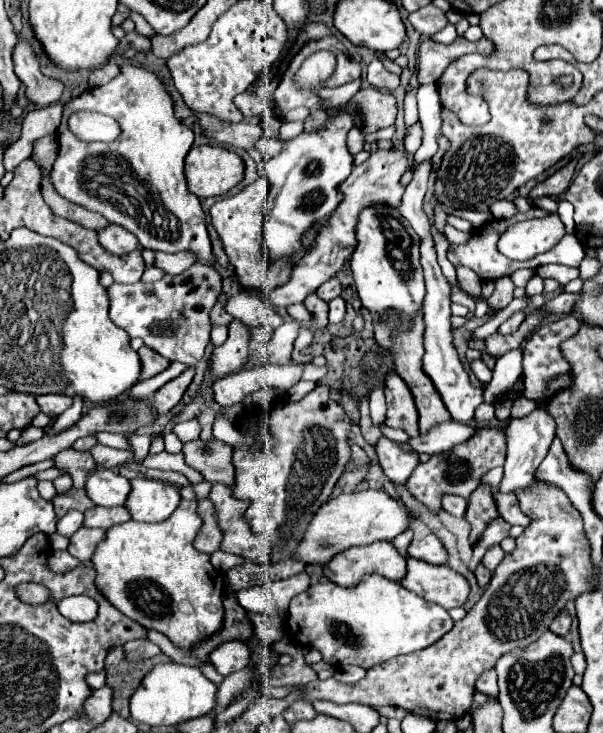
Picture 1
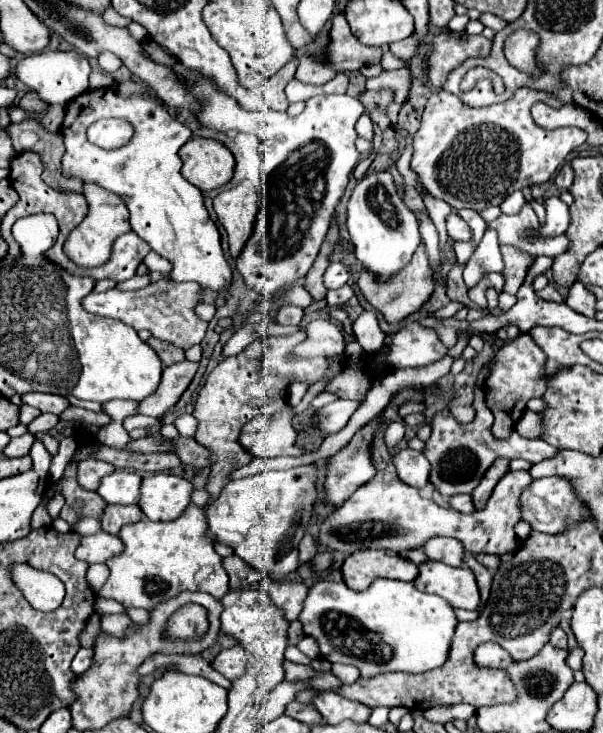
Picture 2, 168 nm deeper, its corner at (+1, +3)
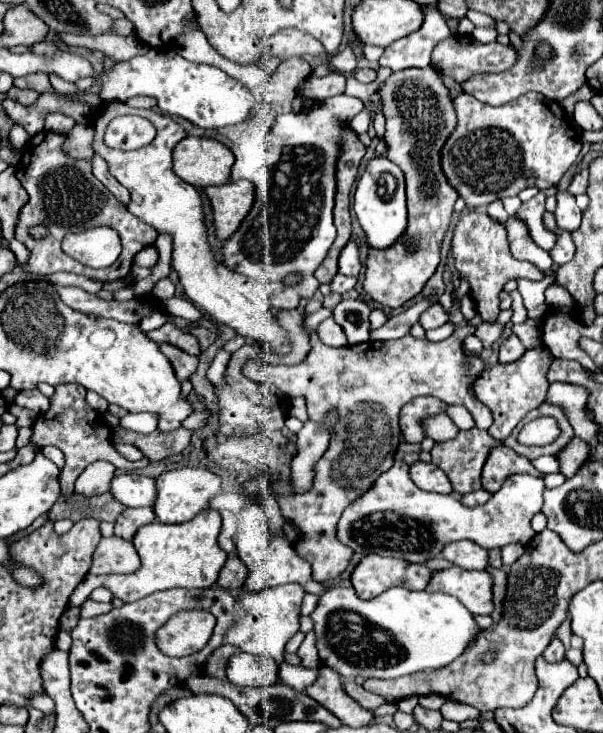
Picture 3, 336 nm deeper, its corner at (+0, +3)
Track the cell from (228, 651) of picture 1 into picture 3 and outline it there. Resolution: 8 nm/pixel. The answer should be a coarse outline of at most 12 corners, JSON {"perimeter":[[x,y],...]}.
{"perimeter":[[237,653],[227,679],[245,687],[279,681],[271,657]]}

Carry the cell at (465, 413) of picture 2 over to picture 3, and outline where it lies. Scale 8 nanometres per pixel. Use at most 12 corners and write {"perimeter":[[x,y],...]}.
{"perimeter":[[449,407],[447,415],[459,429],[475,427],[465,407]]}

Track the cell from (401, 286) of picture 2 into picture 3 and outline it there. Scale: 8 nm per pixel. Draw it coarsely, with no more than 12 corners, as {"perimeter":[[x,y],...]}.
{"perimeter":[[433,67],[379,87],[409,225],[369,247],[363,289],[399,309],[435,273],[459,193],[441,173],[457,127]]}

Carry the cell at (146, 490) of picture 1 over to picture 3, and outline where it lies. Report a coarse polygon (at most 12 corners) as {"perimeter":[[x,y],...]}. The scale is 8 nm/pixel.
{"perimeter":[[209,469],[157,477],[155,515],[185,523],[221,493]]}

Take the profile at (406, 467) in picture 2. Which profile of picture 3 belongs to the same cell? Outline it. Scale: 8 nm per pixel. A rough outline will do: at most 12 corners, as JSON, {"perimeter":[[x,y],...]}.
{"perimeter":[[413,463],[411,479],[435,493],[453,491],[449,477],[433,463]]}

